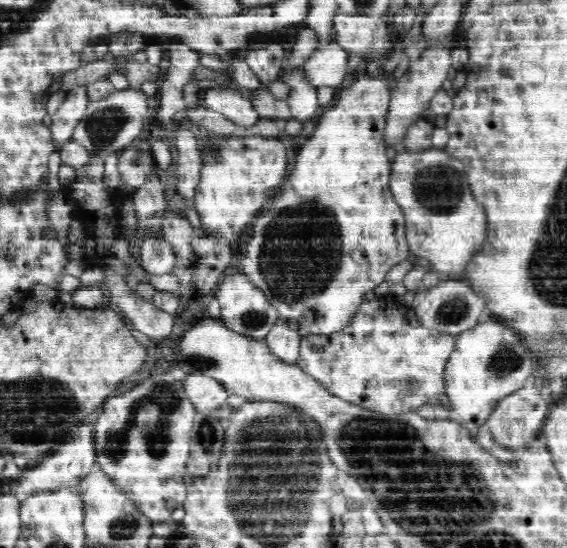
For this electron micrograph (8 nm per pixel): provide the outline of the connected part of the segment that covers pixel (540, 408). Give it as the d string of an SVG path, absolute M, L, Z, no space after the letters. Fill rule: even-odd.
M521 388L503 397L486 420L491 436L497 444L503 444L507 448L519 448L519 446L525 446L527 442L533 444L541 436L543 423L550 411L549 404L551 399L539 398L535 390L527 390L527 388Z

